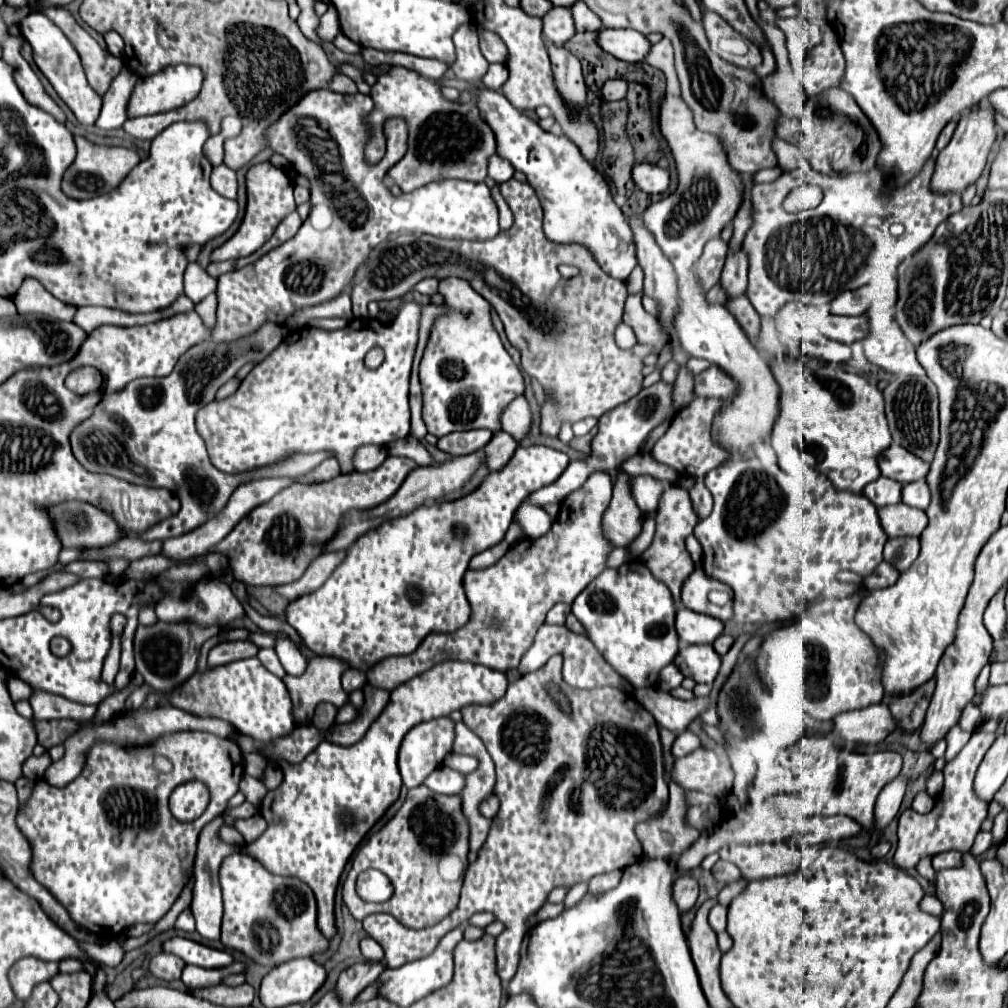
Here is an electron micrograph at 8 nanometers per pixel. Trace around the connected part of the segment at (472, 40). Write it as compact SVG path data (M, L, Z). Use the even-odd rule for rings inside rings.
M460 25L454 33L458 61L450 69L450 77L464 81L480 81L488 69L488 61L478 49L478 33L474 25Z

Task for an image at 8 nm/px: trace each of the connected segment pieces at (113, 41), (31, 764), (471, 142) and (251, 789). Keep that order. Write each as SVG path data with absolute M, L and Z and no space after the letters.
M110 31L110 33L104 35L104 39L106 39L106 43L108 43L108 51L110 51L112 55L116 55L116 57L122 57L122 51L124 51L124 41L122 41L122 37L120 37L118 33Z
M46 751L44 755L40 755L40 757L32 755L26 760L26 763L24 763L24 777L42 777L44 771L46 771L46 767L48 767L50 763L52 763L52 759L50 759L48 751Z
M392 67L388 75L380 75L370 95L374 99L374 109L366 117L370 131L368 143L364 147L366 161L378 163L384 155L386 141L382 125L386 119L390 119L392 115L404 115L404 119L408 121L408 151L402 161L396 163L388 173L404 193L440 179L486 179L488 157L496 153L496 139L474 103L450 103L442 97L436 83L430 83L426 77L420 77L408 69L404 71L400 67Z
M248 775L242 777L242 781L240 781L240 791L244 793L246 801L252 803L256 809L260 807L260 801L262 801L264 795L268 793L268 789L266 789L266 785L264 785L262 781L252 779L252 777L248 777Z

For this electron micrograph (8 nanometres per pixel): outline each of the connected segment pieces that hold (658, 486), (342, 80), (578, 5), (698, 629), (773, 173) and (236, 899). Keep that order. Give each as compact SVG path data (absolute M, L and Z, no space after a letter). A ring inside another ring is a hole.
M638 475L630 479L630 493L640 507L642 513L654 513L660 493L664 491L664 483L658 479L652 479L648 475Z
M334 73L332 79L330 79L330 85L328 85L332 91L336 93L356 93L356 83L350 79L350 77L344 77L340 73Z
M576 1L570 11L574 17L576 31L598 31L602 27L602 21L588 9L588 5L584 5L584 1Z
M690 609L676 611L676 631L682 643L696 645L696 643L712 643L720 637L724 623L716 617L694 613Z
M778 167L763 169L753 177L755 183L767 183L776 180L782 175L783 171Z
M248 853L230 855L222 863L220 883L224 893L220 941L244 953L252 963L276 967L296 957L314 957L330 947L328 939L324 939L316 927L316 901L306 883L268 873L268 869Z

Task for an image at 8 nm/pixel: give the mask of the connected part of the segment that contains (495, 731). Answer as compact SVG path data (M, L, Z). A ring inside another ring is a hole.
M556 655L552 657L542 669L534 671L534 673L528 673L528 675L522 675L518 681L512 681L508 685L508 691L502 699L498 699L496 703L490 703L490 705L466 705L464 709L460 709L462 713L462 721L466 727L470 727L480 739L482 743L486 745L490 757L494 759L494 765L496 765L496 785L494 785L494 795L500 799L500 811L496 813L496 817L492 819L492 827L490 827L490 833L488 833L488 839L484 841L484 845L480 847L478 851L478 859L466 869L466 877L464 877L464 887L462 887L462 897L460 897L460 903L458 907L440 923L436 923L434 927L428 927L428 929L404 929L404 925L400 925L400 921L396 921L392 915L388 913L372 913L368 915L362 923L364 923L364 929L368 931L368 935L382 945L384 949L384 961L388 967L402 967L404 963L410 963L410 961L416 961L416 959L422 959L426 955L430 955L436 945L440 943L440 939L452 931L454 927L460 927L464 925L474 913L480 913L480 911L492 911L496 915L498 921L502 921L506 925L506 931L496 939L496 957L498 957L498 973L502 977L504 983L508 983L516 969L518 969L518 959L520 959L520 945L522 945L522 939L526 935L526 917L536 913L544 903L546 903L546 897L552 889L556 887L574 887L576 883L584 883L584 881L590 881L594 875L600 875L600 873L610 873L610 871L616 871L616 869L624 869L628 865L632 865L634 861L640 859L642 855L642 845L640 841L636 839L634 835L634 827L636 823L640 821L646 821L650 817L656 817L658 813L664 811L666 807L666 801L668 801L668 785L664 781L664 763L662 763L662 745L660 745L660 737L658 737L658 727L654 723L654 717L638 705L638 701L634 701L630 695L622 693L620 689L612 689L612 687L600 687L600 689L592 689L590 693L580 693L578 689L570 689L564 679L562 679L562 657ZM544 683L556 683L562 687L564 695L570 699L572 703L572 713L566 715L558 709L558 705L548 697L548 693L544 691Z

